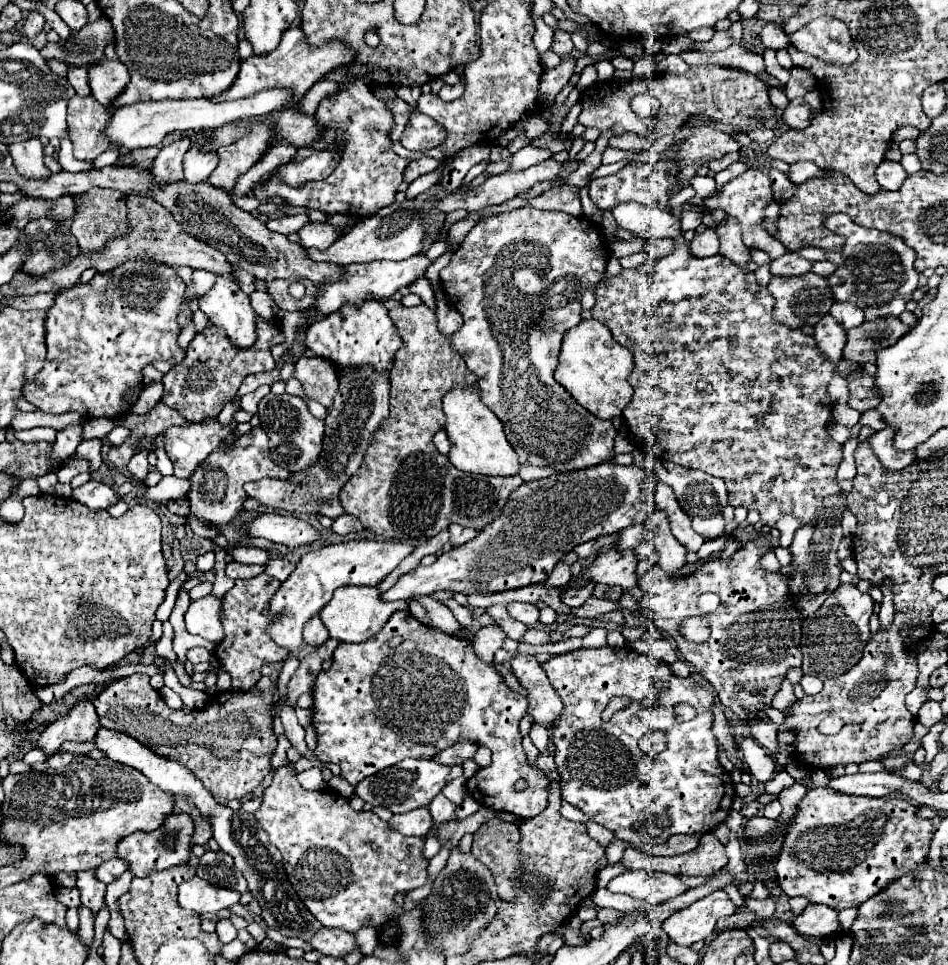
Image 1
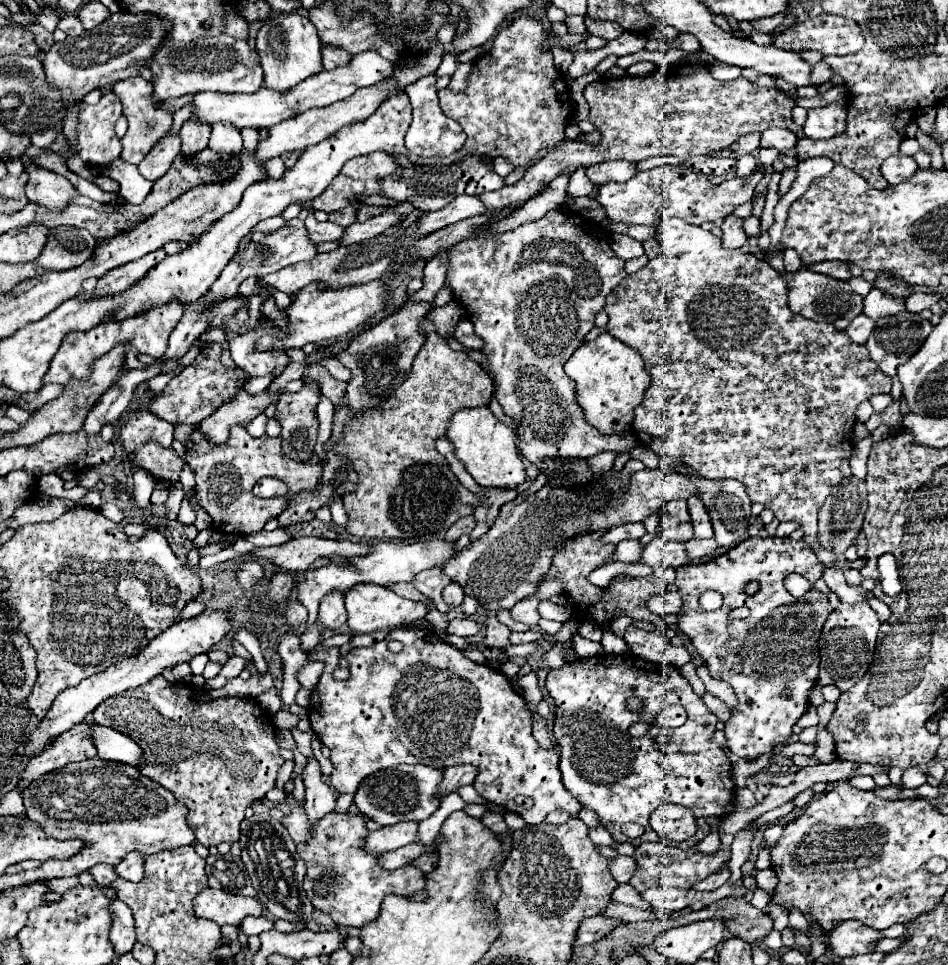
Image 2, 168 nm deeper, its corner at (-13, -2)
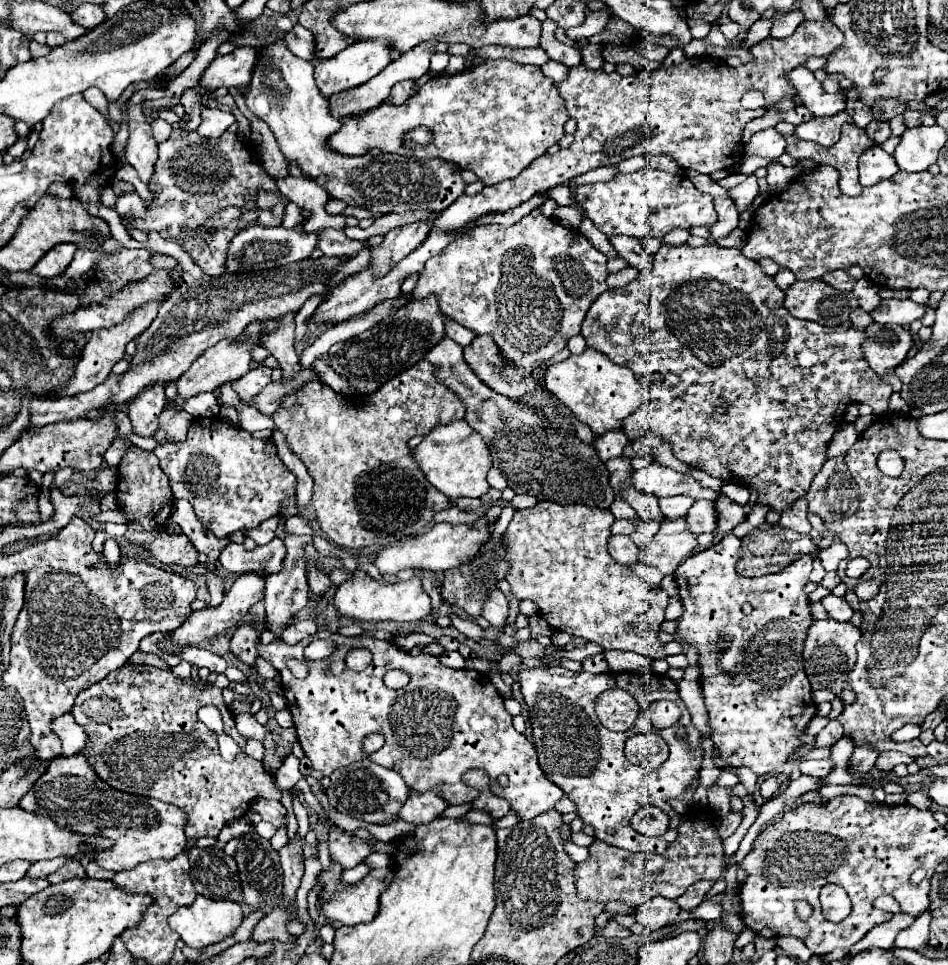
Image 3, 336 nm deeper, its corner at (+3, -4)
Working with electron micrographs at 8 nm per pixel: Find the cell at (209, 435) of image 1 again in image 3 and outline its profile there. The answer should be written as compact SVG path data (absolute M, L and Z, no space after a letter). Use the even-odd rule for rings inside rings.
M310 368L310 370L300 370L300 376L296 376L292 382L280 380L280 382L276 382L276 384L268 384L260 394L254 396L252 406L254 406L260 414L272 416L272 414L278 410L280 402L284 400L284 396L288 396L290 392L294 392L296 388L300 388L300 386L306 384L308 380L318 380L318 378L316 378L316 372L314 372L312 368Z

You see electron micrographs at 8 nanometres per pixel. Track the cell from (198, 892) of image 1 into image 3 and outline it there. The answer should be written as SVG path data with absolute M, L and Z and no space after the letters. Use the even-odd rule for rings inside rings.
M196 896L196 900L190 906L184 906L180 910L176 910L170 918L168 924L174 932L180 934L180 938L192 946L192 948L204 948L210 944L216 944L220 940L224 940L228 934L234 934L236 928L242 924L244 920L244 912L242 906L238 902L230 902L230 900L210 900L204 896Z

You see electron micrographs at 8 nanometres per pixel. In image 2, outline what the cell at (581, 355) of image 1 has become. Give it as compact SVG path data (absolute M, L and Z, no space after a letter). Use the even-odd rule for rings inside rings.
M602 332L594 342L584 342L564 364L564 372L576 382L576 400L584 408L584 418L604 434L620 434L632 428L634 410L642 402L650 384L650 374L644 368L640 354Z

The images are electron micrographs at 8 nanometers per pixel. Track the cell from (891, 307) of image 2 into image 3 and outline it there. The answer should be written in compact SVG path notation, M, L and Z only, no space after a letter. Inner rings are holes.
M892 298L892 300L880 300L878 308L874 308L870 312L870 316L872 316L874 322L880 322L880 324L906 326L912 320L922 318L924 310L926 310L926 306L918 306L912 300L896 300L896 298Z

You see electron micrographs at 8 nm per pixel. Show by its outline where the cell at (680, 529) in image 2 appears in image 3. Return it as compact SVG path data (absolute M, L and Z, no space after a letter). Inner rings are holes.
M630 482L624 486L624 500L636 510L642 520L664 522L664 514L658 508L658 498L652 498L652 494L640 494L640 490L636 490Z

